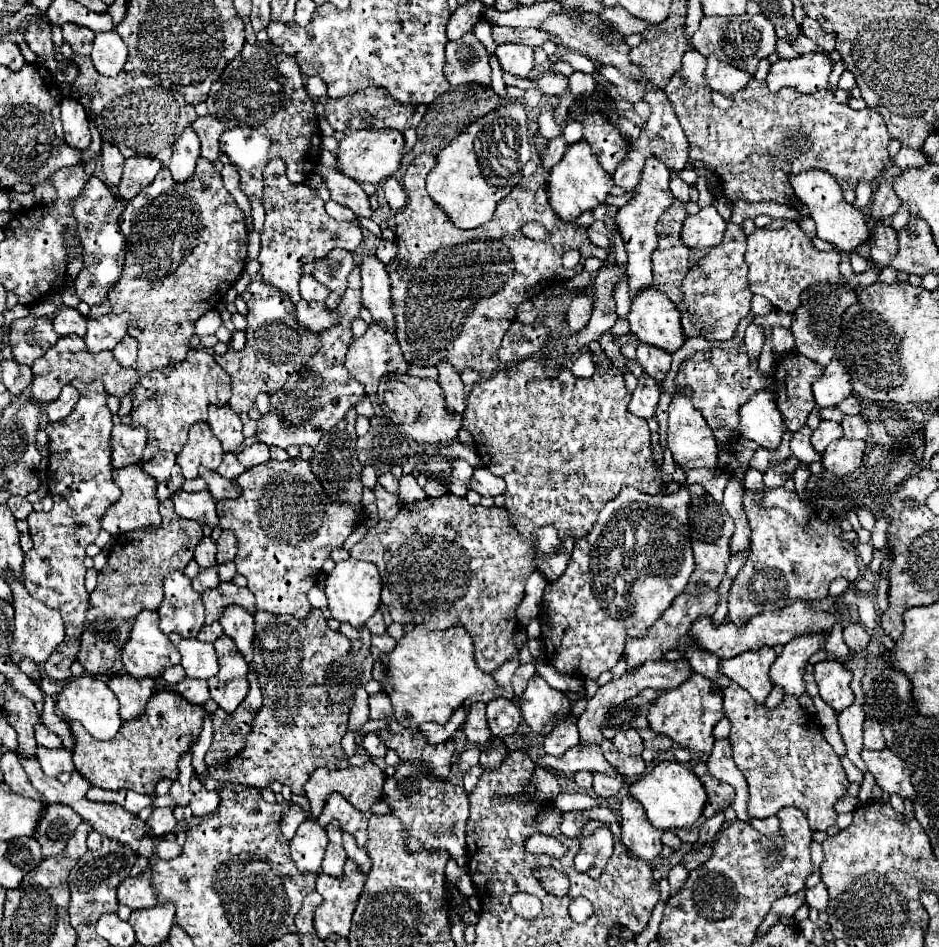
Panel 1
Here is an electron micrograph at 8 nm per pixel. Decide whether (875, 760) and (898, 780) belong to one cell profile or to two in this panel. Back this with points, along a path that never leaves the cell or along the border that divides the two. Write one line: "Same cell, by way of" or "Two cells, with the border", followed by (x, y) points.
Same cell, by way of (887, 770)

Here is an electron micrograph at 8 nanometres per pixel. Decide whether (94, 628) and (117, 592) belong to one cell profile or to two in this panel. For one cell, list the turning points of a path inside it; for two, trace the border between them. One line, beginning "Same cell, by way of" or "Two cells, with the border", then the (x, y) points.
Same cell, by way of (108, 610)

